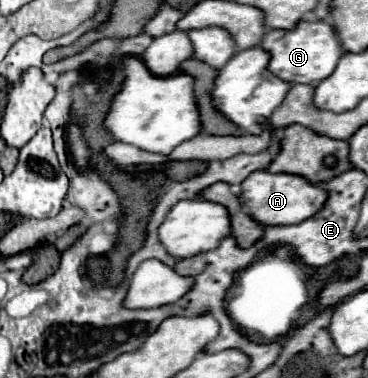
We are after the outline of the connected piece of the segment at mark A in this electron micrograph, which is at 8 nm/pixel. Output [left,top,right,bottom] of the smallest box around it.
[242,171,328,225]

